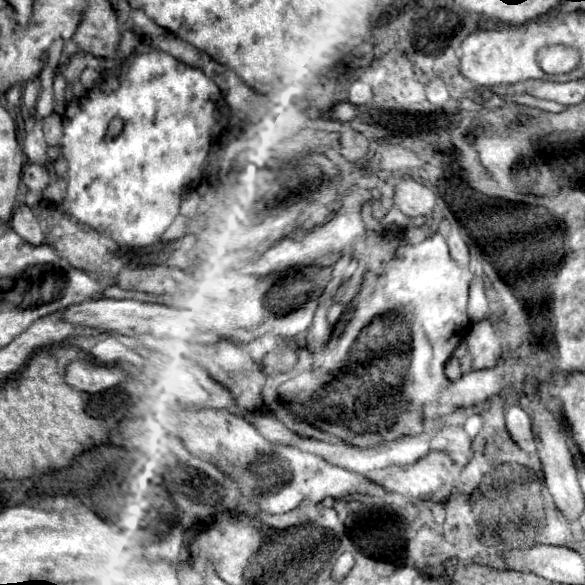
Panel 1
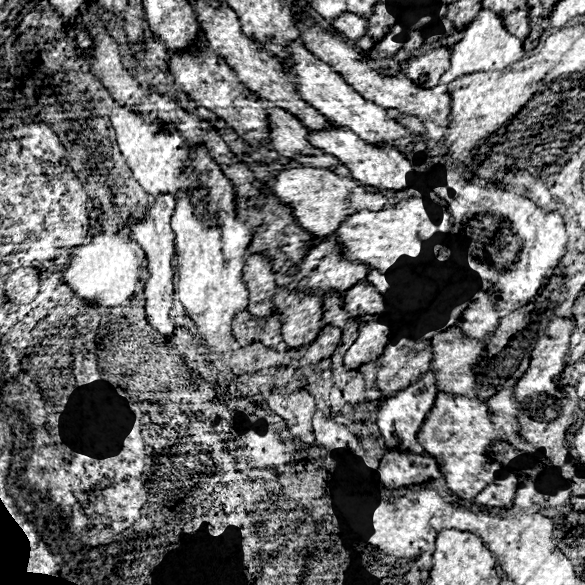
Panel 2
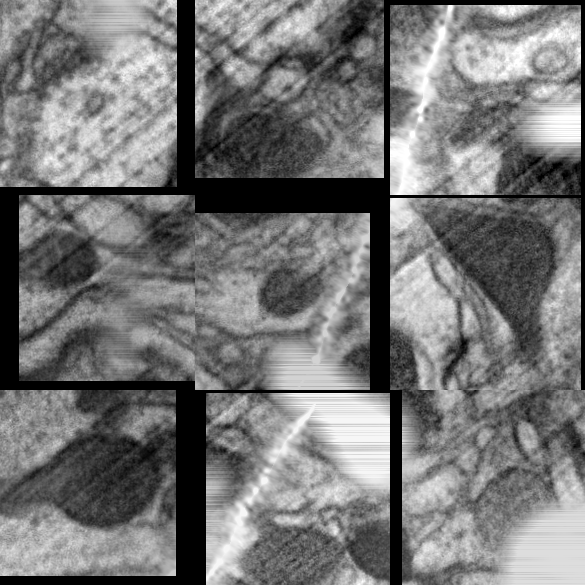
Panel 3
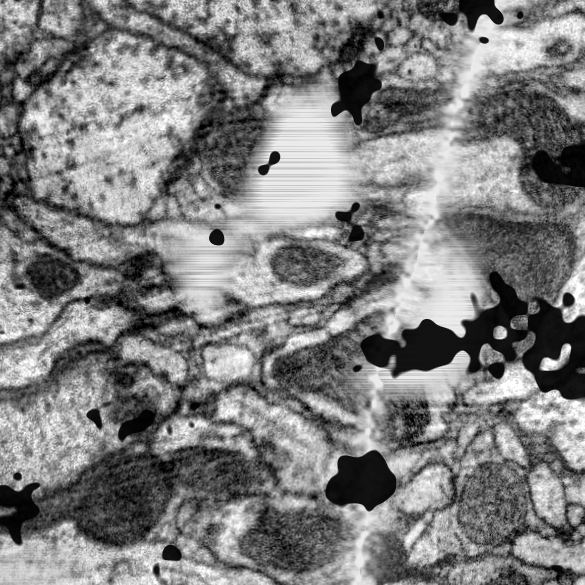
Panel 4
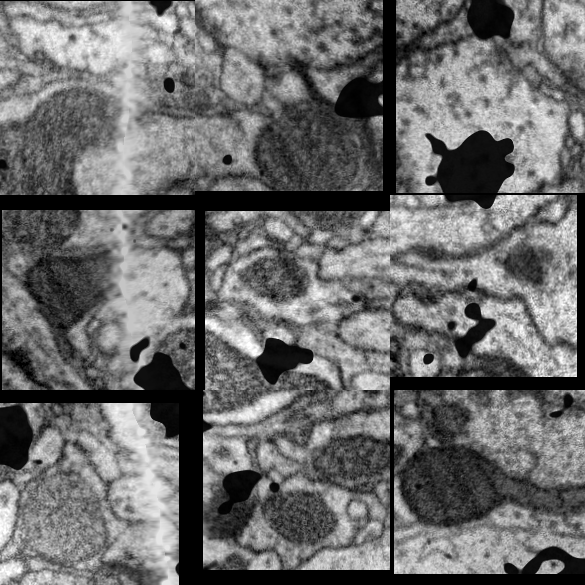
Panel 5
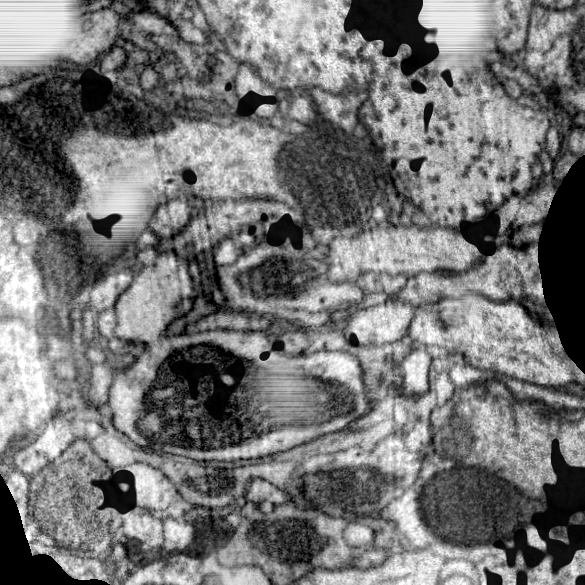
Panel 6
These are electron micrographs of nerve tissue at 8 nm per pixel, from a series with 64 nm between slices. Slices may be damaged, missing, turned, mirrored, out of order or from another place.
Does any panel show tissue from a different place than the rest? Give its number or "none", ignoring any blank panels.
2

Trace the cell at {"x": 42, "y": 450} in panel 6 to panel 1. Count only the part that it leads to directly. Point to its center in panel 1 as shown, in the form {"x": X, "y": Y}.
{"x": 517, "y": 423}

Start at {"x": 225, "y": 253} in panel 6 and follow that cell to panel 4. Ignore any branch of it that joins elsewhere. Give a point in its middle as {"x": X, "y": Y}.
{"x": 393, "y": 253}

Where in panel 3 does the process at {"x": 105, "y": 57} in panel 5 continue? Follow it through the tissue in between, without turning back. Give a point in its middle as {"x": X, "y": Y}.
{"x": 492, "y": 62}

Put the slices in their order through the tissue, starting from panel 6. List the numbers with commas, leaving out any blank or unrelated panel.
6, 5, 4, 3, 1

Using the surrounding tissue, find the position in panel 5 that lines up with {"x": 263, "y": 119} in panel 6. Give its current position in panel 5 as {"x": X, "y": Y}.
{"x": 246, "y": 103}

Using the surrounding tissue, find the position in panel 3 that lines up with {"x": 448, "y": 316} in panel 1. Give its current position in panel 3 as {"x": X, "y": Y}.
{"x": 442, "y": 333}

